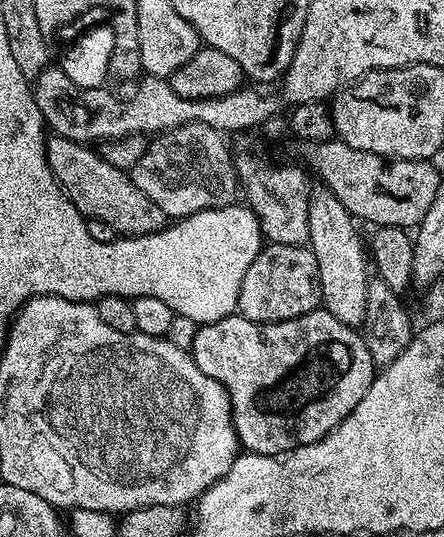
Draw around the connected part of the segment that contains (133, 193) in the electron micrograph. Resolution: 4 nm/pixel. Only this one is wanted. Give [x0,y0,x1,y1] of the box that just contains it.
[47,136,168,236]

